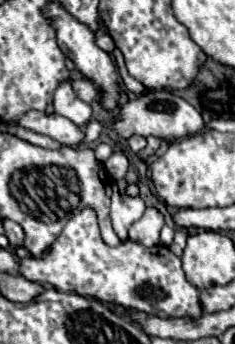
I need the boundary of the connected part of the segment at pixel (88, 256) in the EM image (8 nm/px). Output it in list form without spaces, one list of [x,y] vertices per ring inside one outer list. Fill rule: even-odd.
[[[90,206],[82,208],[68,220],[48,256],[42,260],[20,258],[18,268],[30,282],[52,286],[60,292],[90,296],[100,302],[130,306],[148,314],[162,314],[162,318],[202,314],[198,288],[184,278],[182,262],[176,254],[162,244],[146,248],[130,240],[120,242],[114,248],[108,246],[100,236],[98,216]]]

